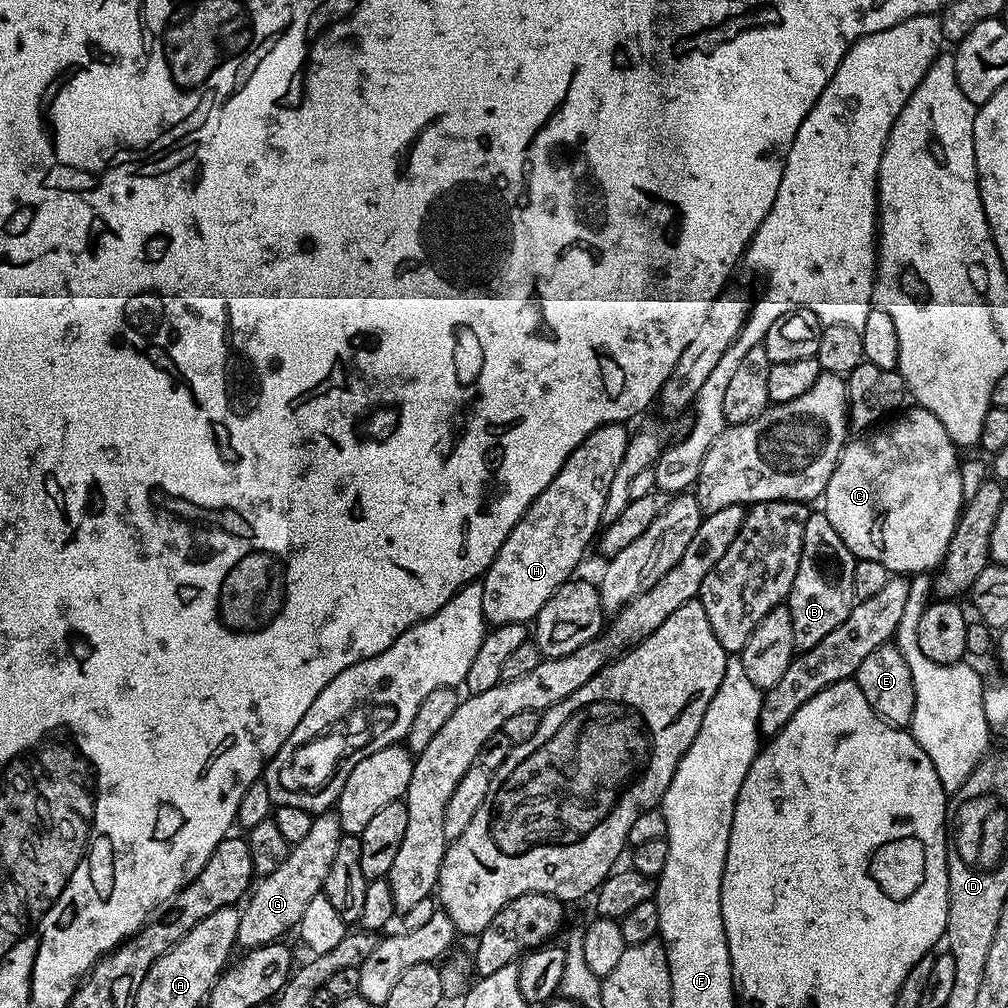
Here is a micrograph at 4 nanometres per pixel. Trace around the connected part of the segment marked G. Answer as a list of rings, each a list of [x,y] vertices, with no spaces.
[[[325,810],[319,813],[313,819],[306,838],[289,847],[286,862],[282,862],[282,866],[278,866],[274,874],[261,876],[255,881],[238,922],[236,942],[241,949],[251,950],[277,943],[283,937],[280,936],[283,932],[288,932],[291,928],[293,931],[299,925],[310,898],[323,893],[326,874],[330,874],[330,866],[334,866],[334,854],[338,854],[341,835],[340,820],[335,811]]]

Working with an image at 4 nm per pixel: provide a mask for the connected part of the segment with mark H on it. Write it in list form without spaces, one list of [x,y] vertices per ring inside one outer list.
[[[623,423],[603,424],[598,426],[583,440],[566,458],[562,470],[558,470],[556,477],[534,498],[534,502],[522,514],[522,518],[510,530],[506,542],[498,550],[494,562],[482,577],[482,610],[485,621],[489,625],[498,624],[528,624],[535,621],[536,616],[550,602],[550,598],[568,580],[573,579],[576,567],[588,548],[588,543],[597,539],[601,531],[602,510],[606,506],[606,494],[610,490],[610,482],[614,482],[614,474],[622,457],[626,454],[626,446],[630,439],[630,432]]]

